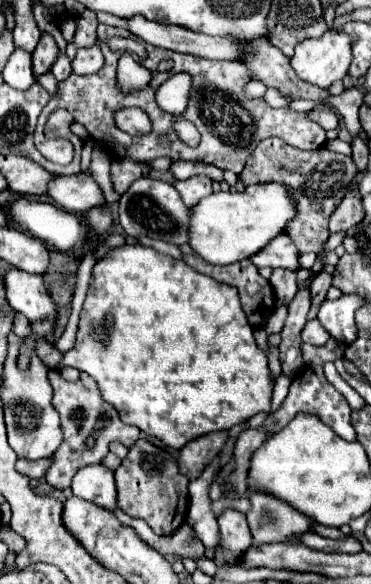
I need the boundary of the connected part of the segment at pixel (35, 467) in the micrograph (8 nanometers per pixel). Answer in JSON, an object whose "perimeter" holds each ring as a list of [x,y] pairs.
{"perimeter":[[[18,458],[16,462],[16,470],[24,476],[30,476],[30,478],[42,478],[46,474],[46,468],[50,468],[50,462],[52,458],[42,458],[42,460],[36,460],[36,462],[28,462],[24,458]]]}

